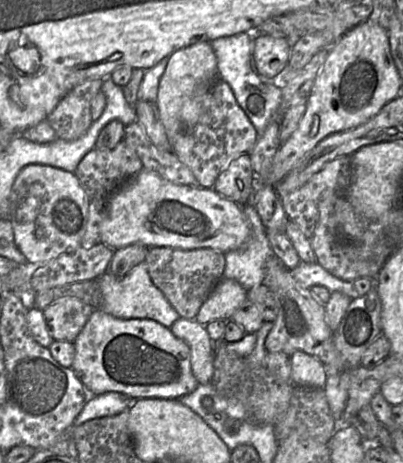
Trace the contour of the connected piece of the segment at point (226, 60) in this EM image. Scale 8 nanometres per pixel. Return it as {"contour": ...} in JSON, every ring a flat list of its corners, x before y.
{"contour":[[247,32,220,37,210,43,217,59,218,78,226,81,231,87,237,103,255,127,259,137,279,112,282,101,281,89,274,84,262,82,254,71,253,43]]}

